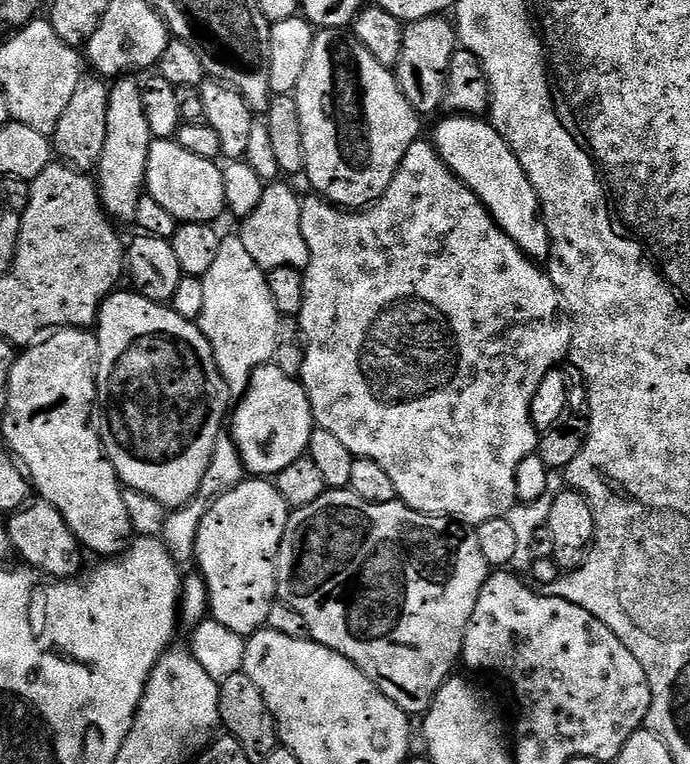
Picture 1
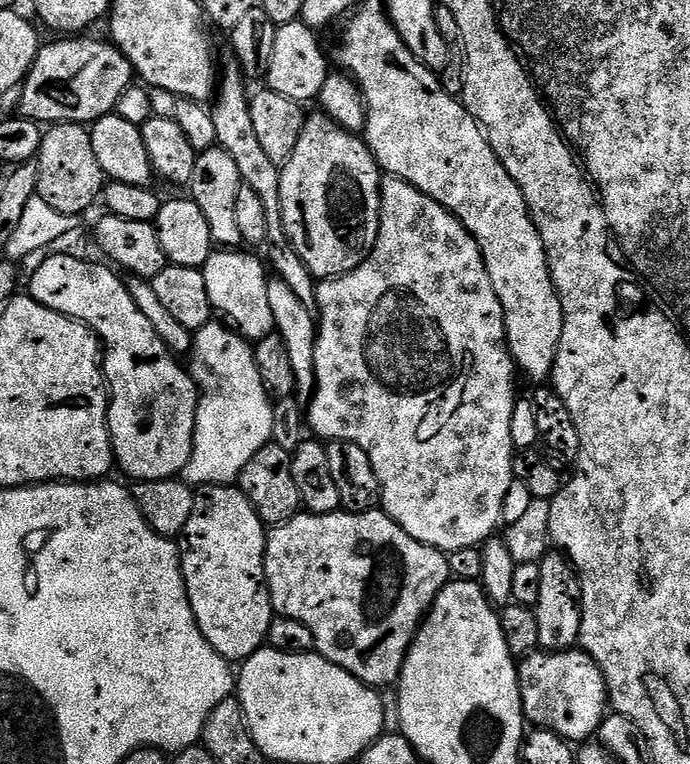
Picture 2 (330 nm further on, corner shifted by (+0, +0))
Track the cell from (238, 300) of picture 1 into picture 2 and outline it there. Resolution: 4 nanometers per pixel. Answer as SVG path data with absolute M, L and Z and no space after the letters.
M209 322L205 328L197 330L190 353L190 371L201 397L200 404L196 407L196 429L190 462L186 462L182 479L185 484L193 486L228 486L239 481L246 462L250 462L258 450L273 443L272 431L278 421L278 414L272 409L274 401L268 395L262 374L256 365L253 345L231 327L223 328L216 323Z

